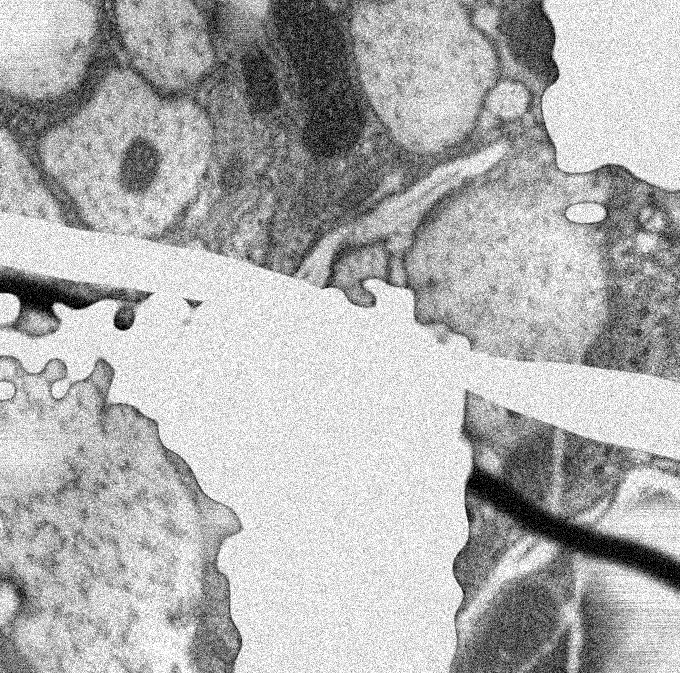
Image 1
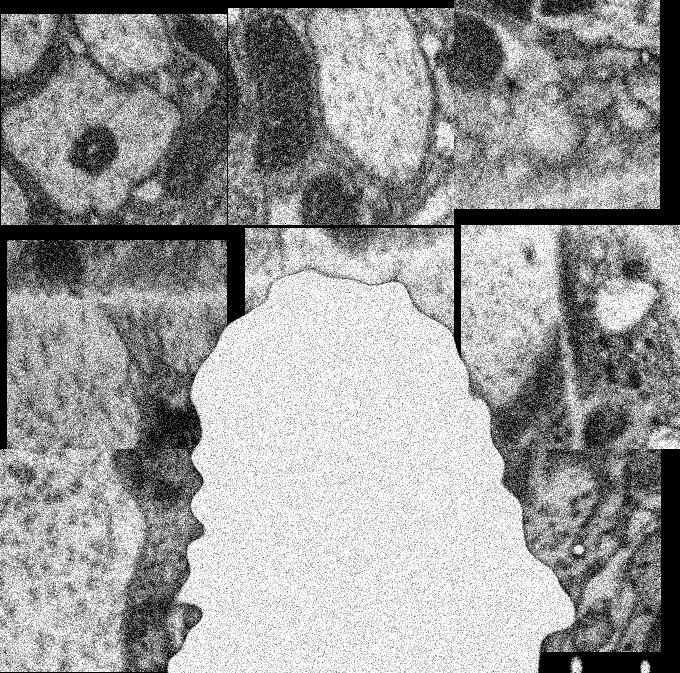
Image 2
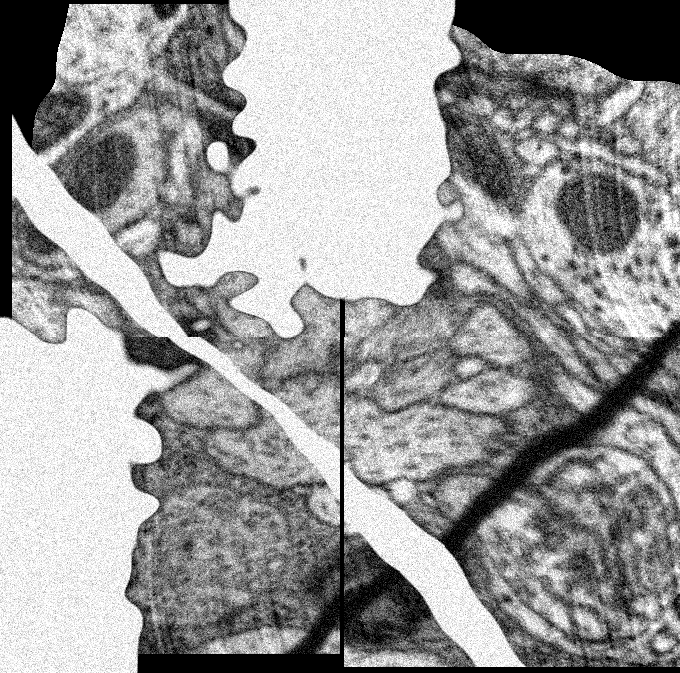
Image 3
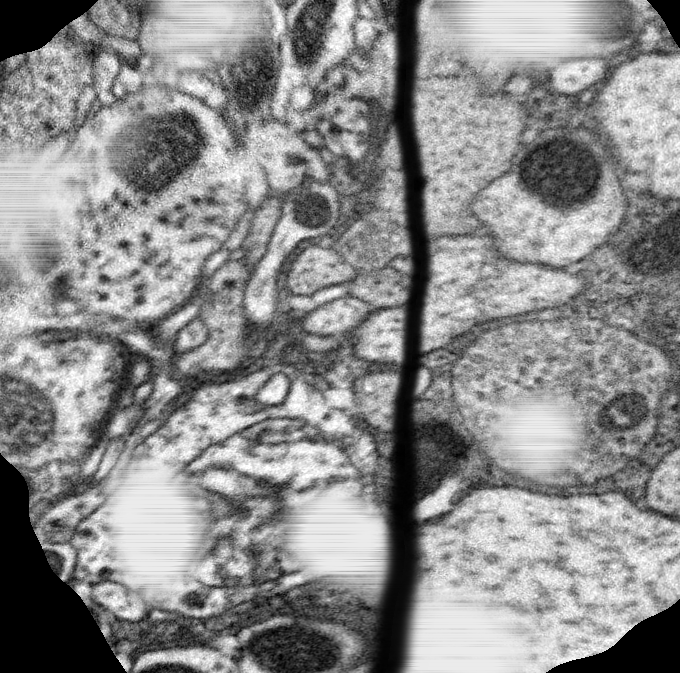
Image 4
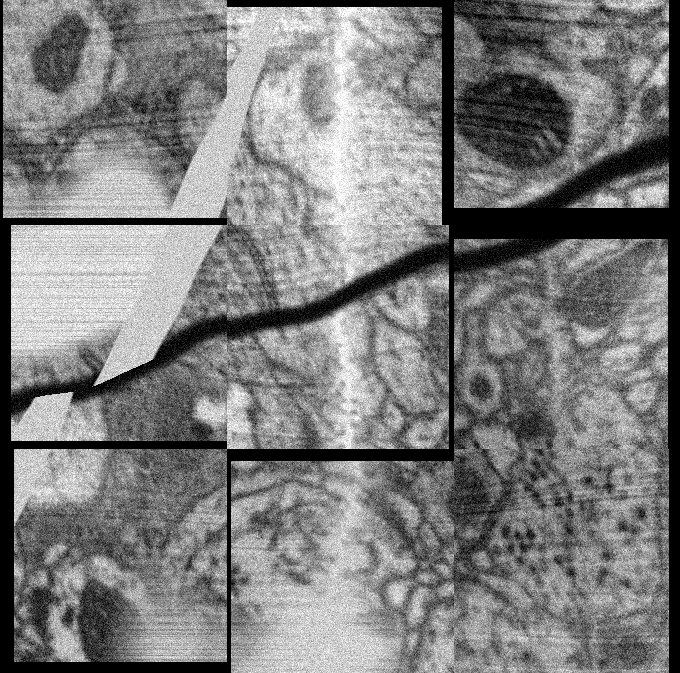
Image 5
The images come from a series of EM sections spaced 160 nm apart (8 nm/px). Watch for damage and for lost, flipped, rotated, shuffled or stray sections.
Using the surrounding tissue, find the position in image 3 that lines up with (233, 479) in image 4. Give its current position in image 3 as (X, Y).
(587, 507)

